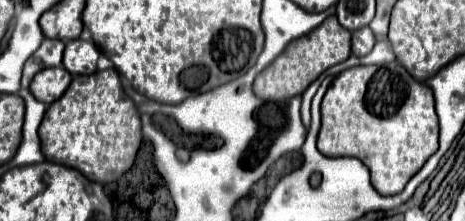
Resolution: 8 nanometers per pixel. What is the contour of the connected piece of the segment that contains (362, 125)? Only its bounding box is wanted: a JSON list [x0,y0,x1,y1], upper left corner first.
[317,62,439,194]

